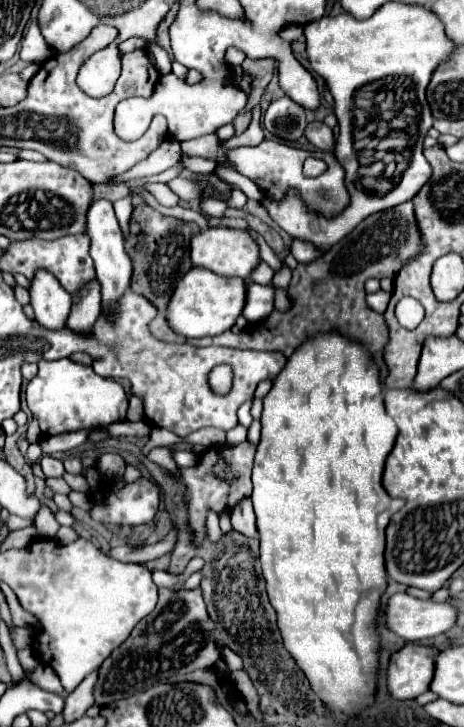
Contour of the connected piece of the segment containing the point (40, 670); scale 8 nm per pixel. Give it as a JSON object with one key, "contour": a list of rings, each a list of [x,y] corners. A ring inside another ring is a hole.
{"contour":[[[40,663],[40,665],[38,665],[36,669],[32,669],[32,671],[26,671],[26,679],[30,679],[32,683],[36,683],[38,687],[42,687],[42,689],[46,689],[46,691],[54,691],[54,693],[66,697],[66,691],[62,689],[58,675],[52,671],[52,667],[48,667],[48,665],[44,665],[44,663]]]}

